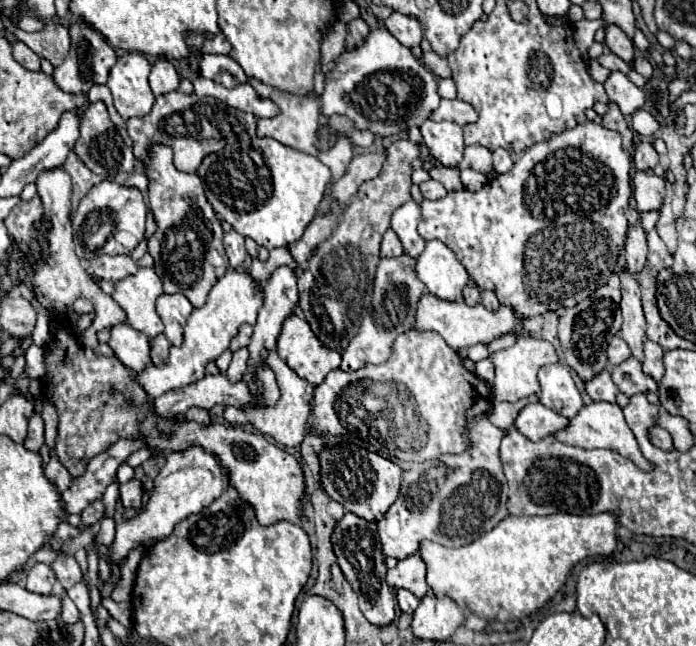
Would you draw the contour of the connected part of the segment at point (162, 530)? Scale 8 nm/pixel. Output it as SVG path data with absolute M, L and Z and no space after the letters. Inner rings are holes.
M191 447L185 453L171 453L167 457L165 467L153 479L153 489L149 493L147 505L141 511L137 511L137 515L133 519L124 518L126 509L121 503L120 495L117 496L113 516L115 519L115 539L109 545L109 559L113 563L119 563L135 547L141 547L149 541L167 539L179 521L205 509L211 501L215 501L223 493L223 489L227 489L227 477L223 473L219 461L215 461L213 455L205 453L201 447Z

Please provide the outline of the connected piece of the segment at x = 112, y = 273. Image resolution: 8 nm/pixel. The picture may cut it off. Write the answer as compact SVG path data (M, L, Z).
M101 255L89 261L87 273L107 281L119 281L131 273L137 273L139 265L131 255Z

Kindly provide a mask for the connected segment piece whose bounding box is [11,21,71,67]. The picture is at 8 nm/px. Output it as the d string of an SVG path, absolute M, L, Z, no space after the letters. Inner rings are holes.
M47 21L45 27L41 31L35 31L35 33L25 33L17 27L11 29L13 35L27 43L39 57L45 57L51 61L53 67L61 65L71 49L71 37L69 37L69 29L61 23L53 23L53 21Z

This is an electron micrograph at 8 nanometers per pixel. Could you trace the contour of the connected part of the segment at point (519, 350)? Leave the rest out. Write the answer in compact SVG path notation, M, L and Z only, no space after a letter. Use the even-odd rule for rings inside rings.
M519 337L515 345L491 353L489 359L495 365L495 383L491 387L491 391L493 391L493 403L499 403L499 401L515 403L521 397L529 397L533 393L539 393L537 371L543 365L547 365L547 363L555 363L557 361L557 353L555 353L553 345L549 341L545 341L545 339Z

